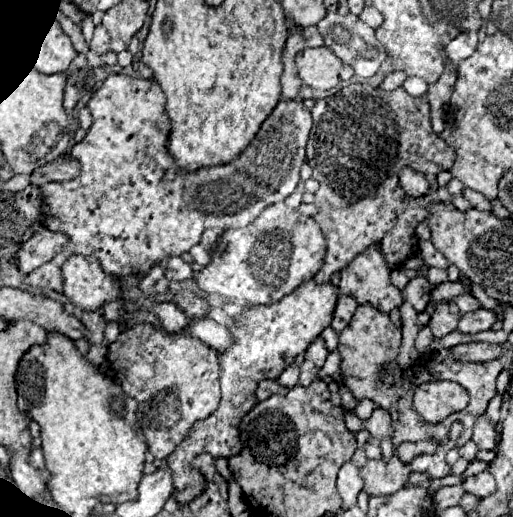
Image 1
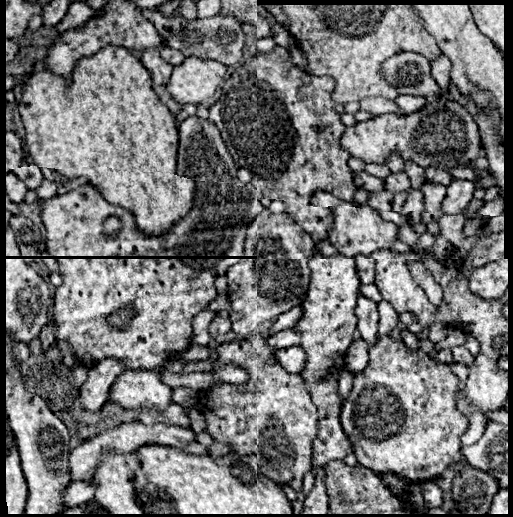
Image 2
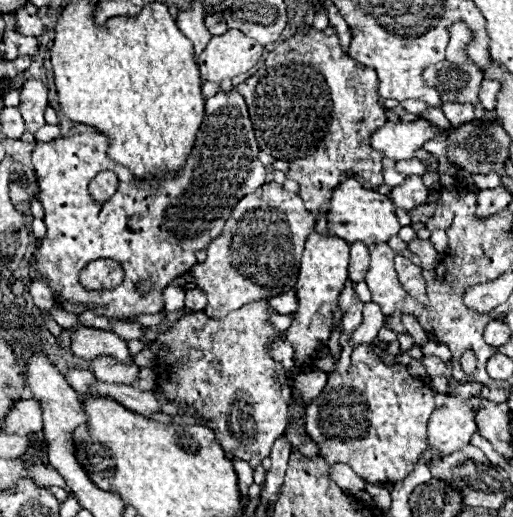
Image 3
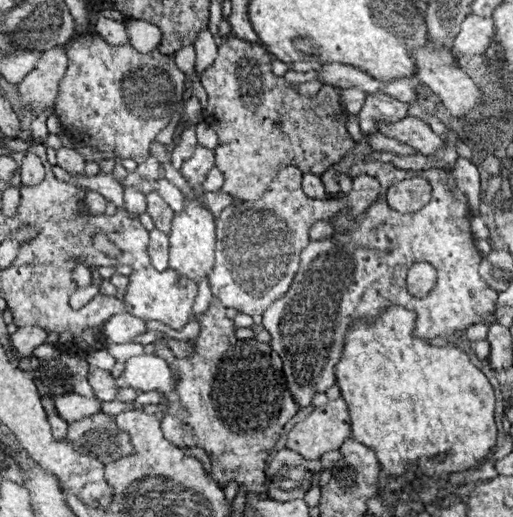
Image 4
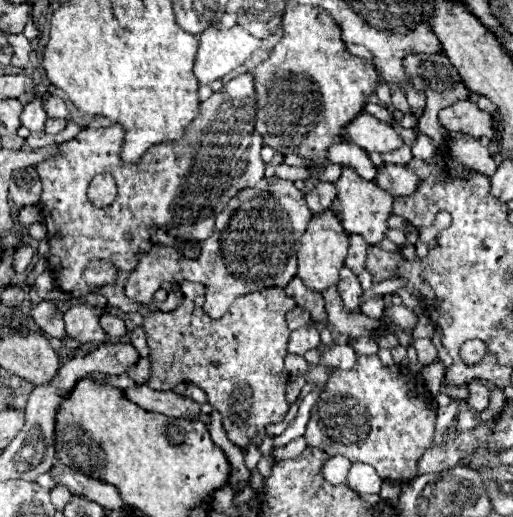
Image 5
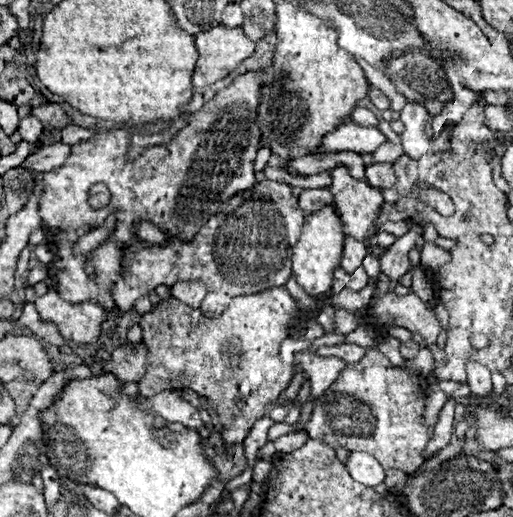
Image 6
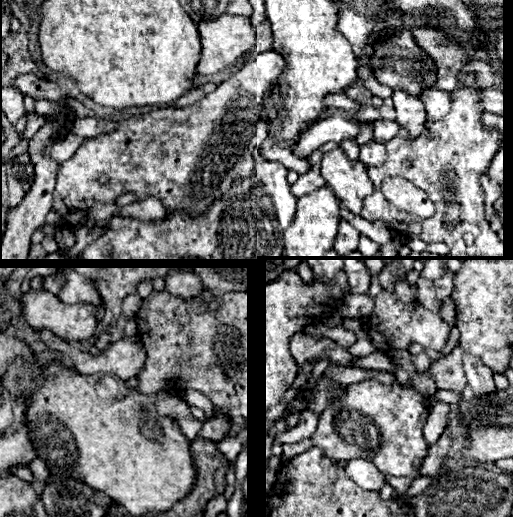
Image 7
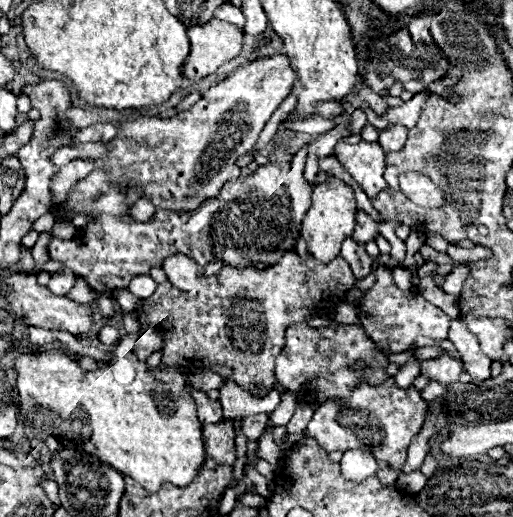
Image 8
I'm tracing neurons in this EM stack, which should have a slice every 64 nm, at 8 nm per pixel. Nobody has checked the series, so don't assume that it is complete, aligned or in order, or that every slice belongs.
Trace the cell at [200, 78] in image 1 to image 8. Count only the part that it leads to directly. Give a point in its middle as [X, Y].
[103, 24]

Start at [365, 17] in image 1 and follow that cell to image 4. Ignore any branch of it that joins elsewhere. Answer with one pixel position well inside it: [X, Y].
[292, 514]

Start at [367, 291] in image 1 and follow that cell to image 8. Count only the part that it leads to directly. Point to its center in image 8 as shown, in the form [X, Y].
[365, 162]

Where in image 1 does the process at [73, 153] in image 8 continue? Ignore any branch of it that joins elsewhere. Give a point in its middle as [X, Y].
[23, 107]

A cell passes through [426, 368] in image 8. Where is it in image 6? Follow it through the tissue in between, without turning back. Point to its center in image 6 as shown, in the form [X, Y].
[483, 288]

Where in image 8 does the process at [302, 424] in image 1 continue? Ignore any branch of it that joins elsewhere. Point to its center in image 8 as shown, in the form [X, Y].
[380, 418]

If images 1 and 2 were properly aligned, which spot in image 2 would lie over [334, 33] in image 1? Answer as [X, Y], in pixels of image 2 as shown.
[186, 46]

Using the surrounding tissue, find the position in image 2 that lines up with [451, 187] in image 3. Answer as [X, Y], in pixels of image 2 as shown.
[419, 179]

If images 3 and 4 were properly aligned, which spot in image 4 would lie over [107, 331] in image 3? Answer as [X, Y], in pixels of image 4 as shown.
[394, 139]

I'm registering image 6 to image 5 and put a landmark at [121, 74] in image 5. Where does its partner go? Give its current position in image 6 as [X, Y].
[117, 82]

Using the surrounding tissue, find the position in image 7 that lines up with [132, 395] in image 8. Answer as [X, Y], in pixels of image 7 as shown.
[114, 412]

